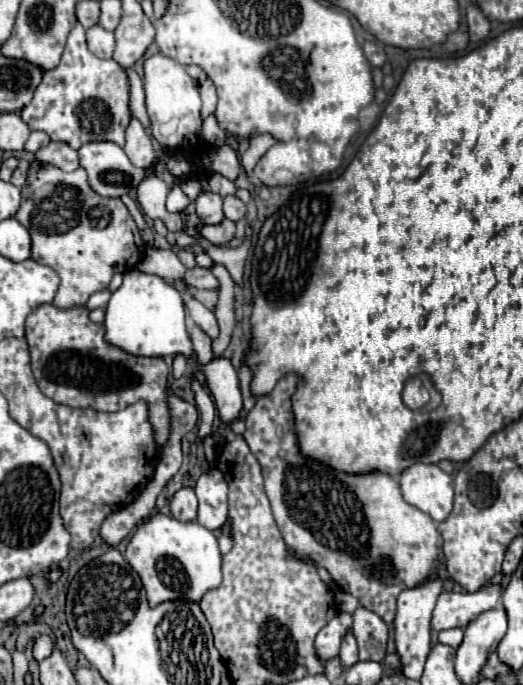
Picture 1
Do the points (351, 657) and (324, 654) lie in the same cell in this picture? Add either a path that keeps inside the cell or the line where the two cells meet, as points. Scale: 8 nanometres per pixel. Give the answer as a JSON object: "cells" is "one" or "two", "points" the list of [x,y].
{"cells":"two","points":[[339,656],[342,638],[346,635],[346,632],[349,631],[349,629],[351,629]]}

